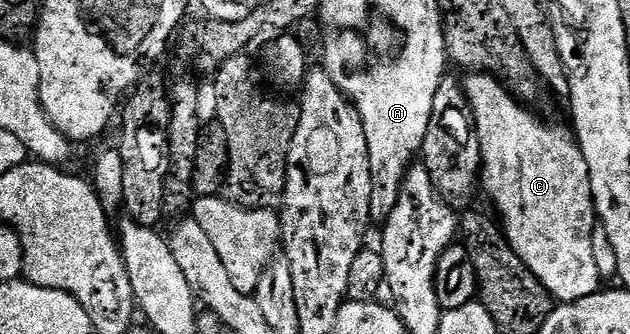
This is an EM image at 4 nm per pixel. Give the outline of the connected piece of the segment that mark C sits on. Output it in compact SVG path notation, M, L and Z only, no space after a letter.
M471 73L468 79L462 80L463 91L467 94L467 106L471 115L475 118L475 131L479 134L479 148L481 149L481 157L483 158L483 169L481 172L485 191L491 194L491 199L495 202L495 207L499 210L498 218L501 220L503 234L511 248L519 254L521 261L525 261L525 265L531 272L542 281L545 289L553 297L562 297L564 300L570 301L581 295L592 295L594 291L600 290L601 280L599 270L597 269L597 260L593 257L593 233L597 226L597 216L595 214L595 198L593 197L593 189L589 181L589 165L585 165L585 157L579 148L579 141L575 138L570 130L567 131L563 127L550 127L547 123L535 119L535 115L531 111L526 111L524 104L502 82L497 81L496 76L490 73Z

